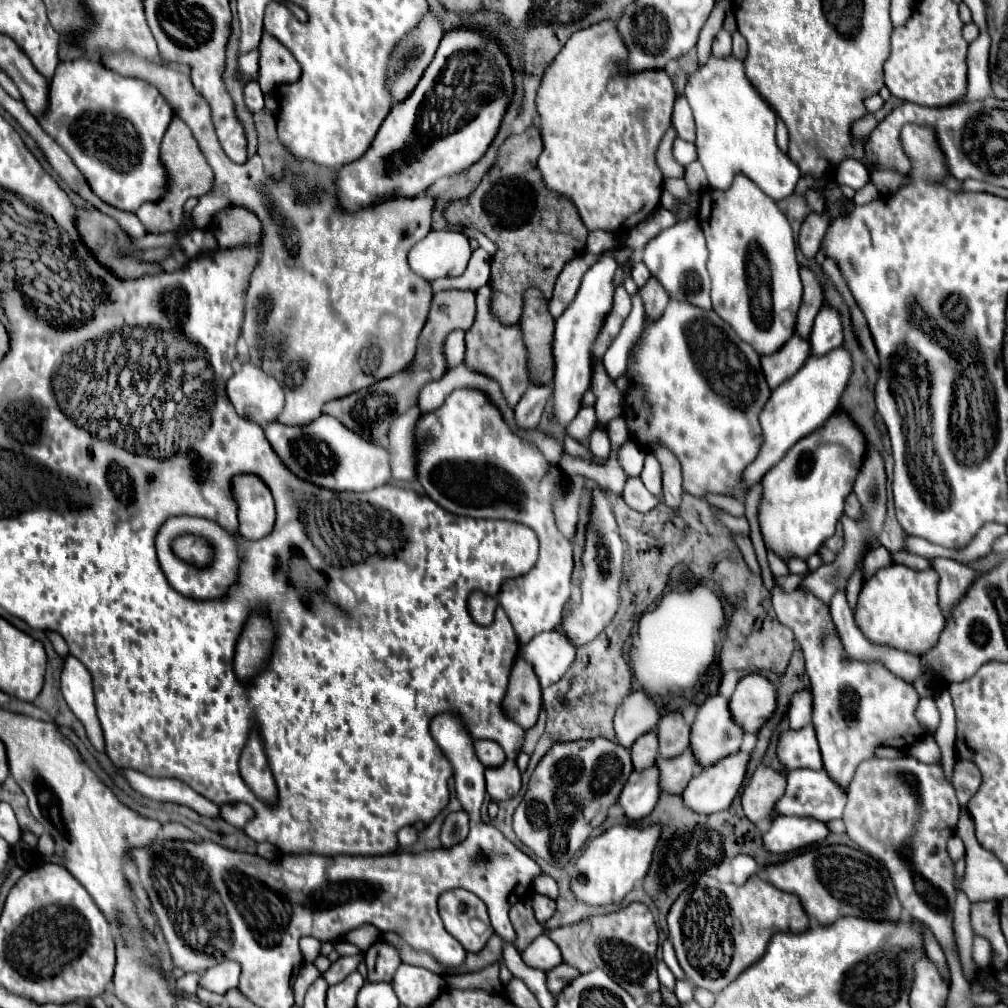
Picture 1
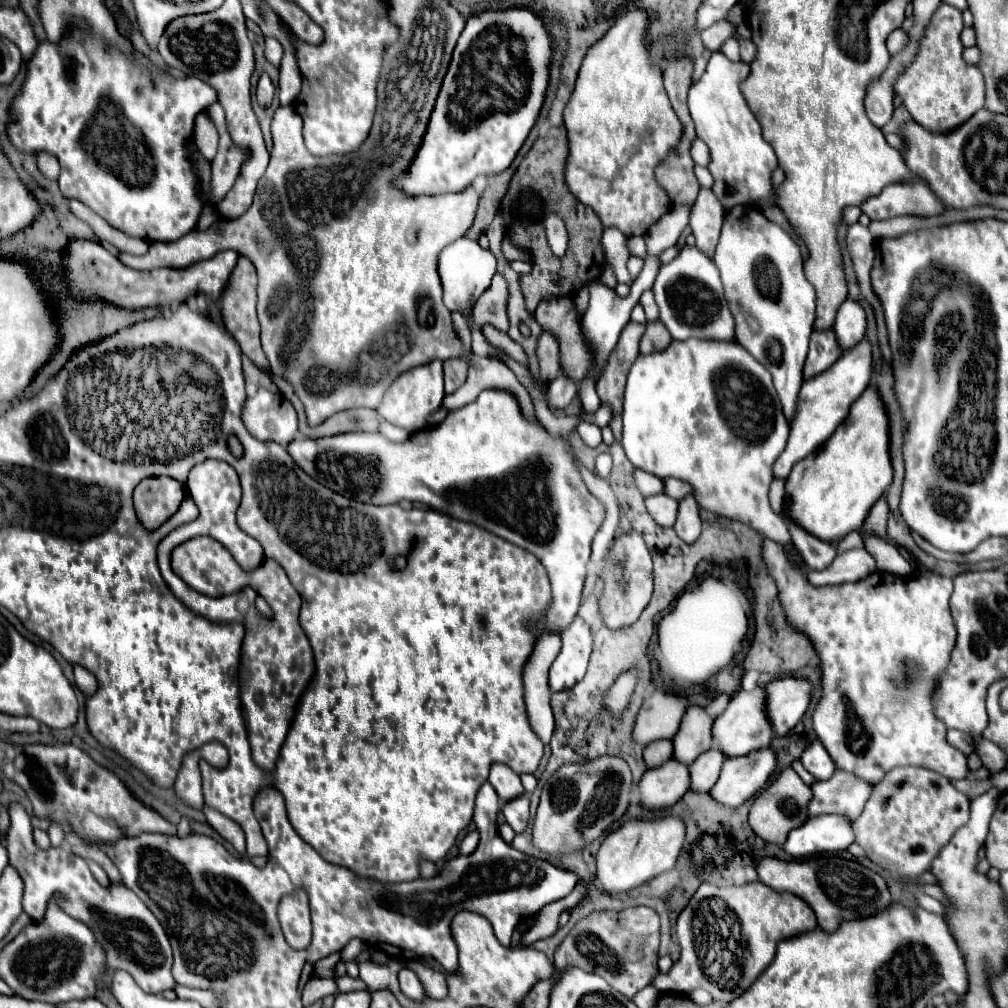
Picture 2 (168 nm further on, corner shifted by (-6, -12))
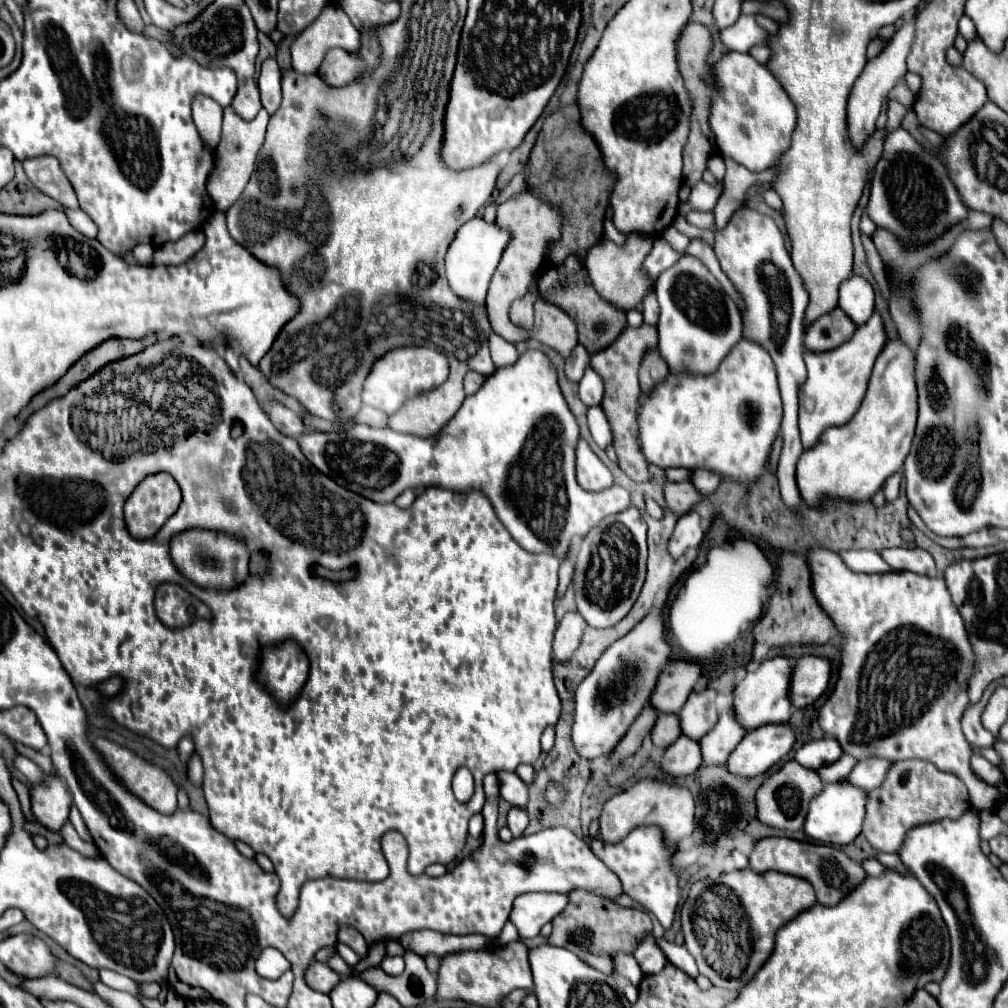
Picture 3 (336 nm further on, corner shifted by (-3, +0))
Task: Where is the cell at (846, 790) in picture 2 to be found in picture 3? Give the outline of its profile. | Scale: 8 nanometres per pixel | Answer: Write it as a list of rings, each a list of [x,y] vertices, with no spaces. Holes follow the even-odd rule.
[[[879,758],[861,760],[861,762],[855,764],[855,768],[849,772],[849,776],[843,778],[843,782],[855,784],[857,788],[863,788],[865,792],[871,792],[873,788],[877,788],[883,782],[889,766],[891,766],[889,760],[879,760]]]

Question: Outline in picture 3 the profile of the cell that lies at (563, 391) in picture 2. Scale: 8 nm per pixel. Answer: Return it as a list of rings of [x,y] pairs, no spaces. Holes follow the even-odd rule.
[[[577,344],[573,348],[573,352],[571,352],[571,356],[565,360],[565,376],[567,376],[567,380],[579,382],[581,376],[583,376],[583,370],[587,366],[587,362],[589,362],[589,352],[583,346]]]

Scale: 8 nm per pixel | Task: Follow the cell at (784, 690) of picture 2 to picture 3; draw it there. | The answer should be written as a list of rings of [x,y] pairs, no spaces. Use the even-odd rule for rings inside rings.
[[[803,656],[795,660],[791,672],[791,704],[795,708],[805,708],[813,704],[827,688],[831,676],[831,666],[825,658]]]

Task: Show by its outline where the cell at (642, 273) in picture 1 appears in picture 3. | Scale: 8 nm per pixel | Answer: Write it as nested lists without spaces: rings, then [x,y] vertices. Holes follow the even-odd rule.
[[[651,288],[647,292],[647,296],[643,298],[643,318],[647,324],[657,324],[657,318],[659,318],[659,304],[657,304],[657,298],[655,298],[655,290]]]

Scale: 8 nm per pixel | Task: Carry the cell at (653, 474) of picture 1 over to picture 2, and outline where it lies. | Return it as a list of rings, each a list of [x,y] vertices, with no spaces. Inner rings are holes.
[[[666,478],[666,494],[674,496],[676,500],[682,500],[688,494],[694,494],[694,488],[688,482],[676,480],[676,478]]]

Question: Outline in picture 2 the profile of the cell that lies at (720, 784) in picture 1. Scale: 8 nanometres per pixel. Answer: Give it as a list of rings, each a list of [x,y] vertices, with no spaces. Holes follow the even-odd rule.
[[[770,746],[754,750],[746,756],[728,758],[710,794],[718,802],[736,808],[744,804],[748,798],[752,798],[756,792],[760,792],[768,778],[774,774],[774,770],[776,752]]]

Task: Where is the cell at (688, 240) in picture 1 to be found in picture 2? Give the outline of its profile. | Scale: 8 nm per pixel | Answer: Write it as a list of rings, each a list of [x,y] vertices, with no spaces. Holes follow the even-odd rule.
[[[684,246],[676,260],[662,264],[652,290],[660,308],[660,320],[672,340],[716,340],[716,306],[726,306],[726,298],[714,262],[702,256],[698,248]]]

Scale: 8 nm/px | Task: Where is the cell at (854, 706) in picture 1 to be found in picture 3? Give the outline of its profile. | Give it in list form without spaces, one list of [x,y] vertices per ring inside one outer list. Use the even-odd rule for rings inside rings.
[[[811,546],[809,548],[809,570],[811,570],[811,588],[813,594],[819,602],[819,606],[827,612],[827,616],[833,620],[835,628],[841,632],[843,636],[843,648],[841,648],[841,666],[839,666],[839,678],[835,682],[835,688],[831,692],[831,696],[825,700],[825,704],[819,708],[819,726],[825,730],[825,734],[833,736],[835,740],[839,740],[841,748],[845,754],[855,756],[857,760],[861,758],[869,758],[869,756],[879,756],[885,760],[907,760],[907,758],[923,758],[933,762],[937,768],[941,768],[943,772],[951,772],[955,776],[959,776],[959,780],[963,780],[963,784],[969,790],[969,802],[971,806],[979,808],[979,810],[989,810],[997,804],[999,798],[999,790],[987,782],[983,782],[981,778],[977,778],[971,772],[969,766],[969,758],[973,754],[971,746],[967,744],[963,732],[961,732],[961,716],[965,712],[965,708],[969,706],[967,700],[967,680],[971,676],[971,664],[973,664],[973,650],[971,644],[967,640],[967,632],[963,626],[963,620],[955,608],[955,604],[951,602],[951,594],[947,592],[947,584],[943,584],[943,572],[939,572],[939,576],[919,576],[915,572],[889,572],[889,574],[855,574],[851,572],[843,560],[839,556],[835,556],[835,552],[827,550],[827,548],[819,548],[819,546]]]

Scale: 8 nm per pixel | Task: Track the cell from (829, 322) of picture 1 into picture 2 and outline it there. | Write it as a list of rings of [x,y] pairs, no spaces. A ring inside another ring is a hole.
[[[846,300],[834,322],[834,332],[838,332],[838,342],[842,344],[842,350],[850,350],[854,344],[858,344],[866,334],[866,312],[860,302]]]

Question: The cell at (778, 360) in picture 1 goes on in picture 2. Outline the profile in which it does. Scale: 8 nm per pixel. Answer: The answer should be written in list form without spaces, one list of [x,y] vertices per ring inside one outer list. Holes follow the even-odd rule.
[[[826,328],[826,330],[820,330],[820,332],[814,330],[814,334],[810,338],[810,352],[808,352],[808,358],[806,358],[806,368],[804,368],[804,380],[824,372],[840,356],[842,356],[842,348],[836,340],[834,328]]]

